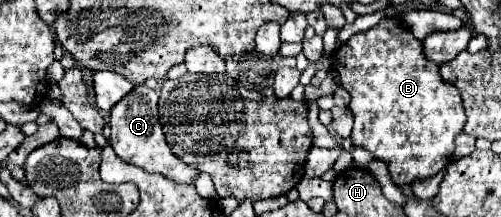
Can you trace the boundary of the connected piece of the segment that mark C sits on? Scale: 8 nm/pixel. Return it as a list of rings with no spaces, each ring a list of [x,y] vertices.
[[[145,83],[135,85],[135,89],[131,93],[127,93],[127,97],[123,97],[123,101],[119,101],[111,109],[111,117],[109,117],[111,139],[109,139],[109,143],[125,163],[137,165],[149,173],[161,173],[167,179],[177,181],[177,183],[191,183],[199,171],[195,167],[181,163],[169,149],[165,135],[161,131],[161,125],[159,125],[157,99],[159,99],[157,93],[153,89],[149,89]]]

